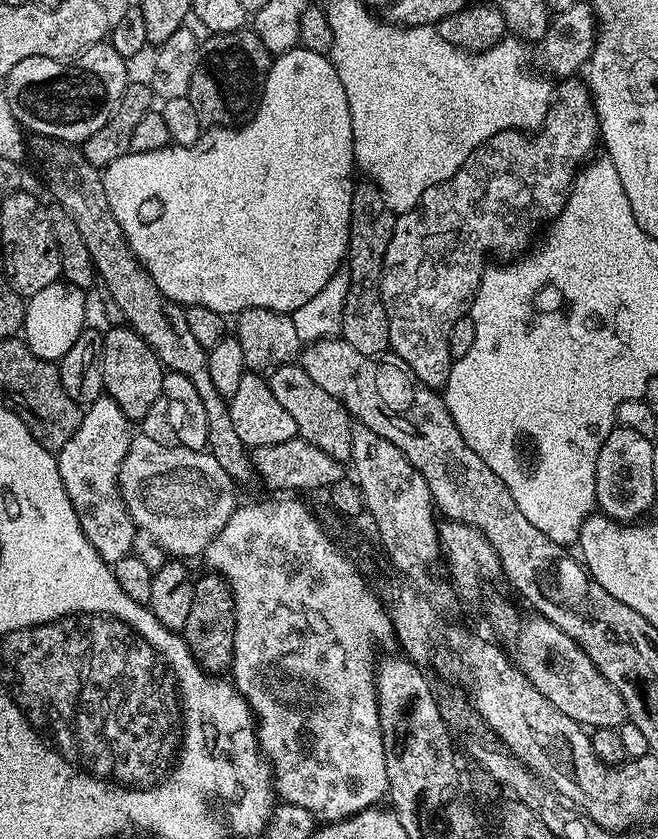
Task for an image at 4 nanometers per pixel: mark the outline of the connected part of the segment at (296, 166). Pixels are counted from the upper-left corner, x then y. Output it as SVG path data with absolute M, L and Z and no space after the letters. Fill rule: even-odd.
M297 46L288 52L279 53L273 59L264 90L247 122L239 126L209 127L201 131L199 144L172 144L162 150L127 152L122 158L110 162L108 167L103 169L102 175L108 208L114 214L114 218L118 218L118 226L122 226L130 250L136 255L140 265L148 271L154 286L158 286L165 301L176 306L206 306L206 310L220 312L228 318L233 314L245 312L247 308L265 308L290 314L298 310L298 306L310 302L310 298L314 298L326 286L326 282L334 277L348 255L348 231L354 184L352 172L354 173L352 127L346 90L342 82L338 82L338 74L325 53Z

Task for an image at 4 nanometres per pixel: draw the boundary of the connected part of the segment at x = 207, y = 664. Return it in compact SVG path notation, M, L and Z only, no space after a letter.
M206 572L196 580L194 602L190 615L186 617L183 630L184 641L190 654L200 663L200 667L209 674L224 674L229 671L234 658L234 630L236 629L236 607L229 586L223 577Z

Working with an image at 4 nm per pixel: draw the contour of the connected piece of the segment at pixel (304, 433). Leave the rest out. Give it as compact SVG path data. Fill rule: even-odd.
M299 363L273 368L266 379L270 390L274 390L274 398L278 398L278 403L294 418L299 439L310 442L310 446L318 446L318 450L330 454L330 458L341 462L351 461L354 421L338 398L326 394L326 390L322 390L322 386L318 386L318 382L314 382L314 378L310 378Z

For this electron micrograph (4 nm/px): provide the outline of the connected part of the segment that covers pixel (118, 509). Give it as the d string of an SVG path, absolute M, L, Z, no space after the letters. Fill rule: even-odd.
M105 394L87 405L78 430L74 430L74 438L70 438L70 442L66 442L66 446L62 446L56 456L56 465L62 474L62 486L66 486L66 494L70 494L70 502L74 506L74 514L78 514L82 534L90 538L90 546L94 546L94 550L98 550L98 554L110 566L133 555L132 547L137 531L120 497L118 482L120 467L132 445L132 428L133 425L126 414L122 414L118 402Z

